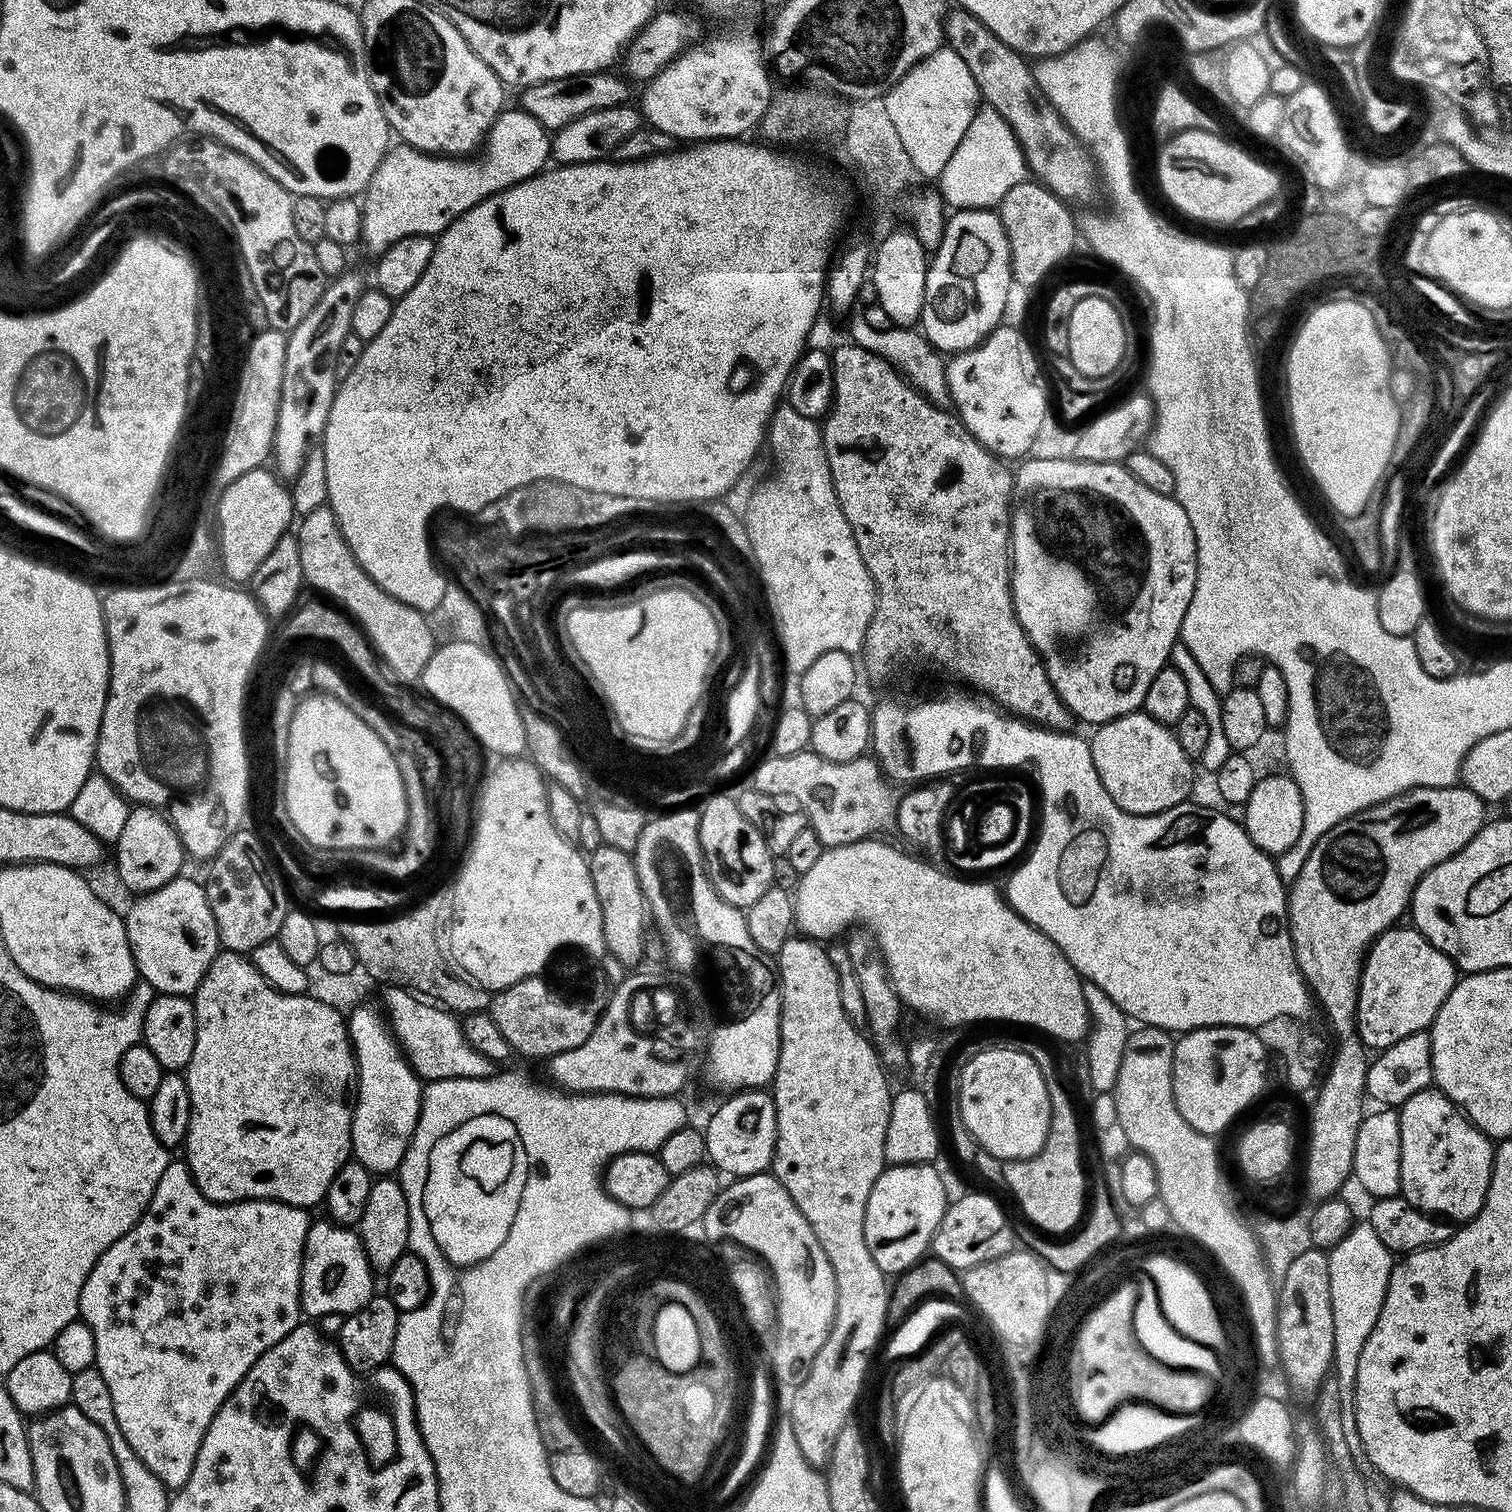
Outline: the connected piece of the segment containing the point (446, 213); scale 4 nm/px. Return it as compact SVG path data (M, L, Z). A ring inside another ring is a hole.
M520 106L510 108L501 111L490 126L480 160L423 152L406 143L389 147L362 196L362 244L379 254L402 238L435 238L487 196L545 171L551 157L550 132L534 114Z

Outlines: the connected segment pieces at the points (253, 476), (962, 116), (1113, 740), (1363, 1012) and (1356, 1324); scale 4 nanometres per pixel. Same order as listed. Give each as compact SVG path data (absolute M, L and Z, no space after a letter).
M261 466L242 473L236 481L227 485L219 493L215 501L216 508L216 536L220 539L220 564L229 581L248 582L251 580L258 566L262 565L263 559L277 545L278 540L289 531L288 523L293 523L294 513L292 508L292 493L287 487L283 488L281 477L275 471Z
M941 46L937 52L918 62L900 79L894 87L883 95L891 124L902 142L902 147L910 154L910 162L917 177L939 178L946 170L946 162L958 150L974 114L981 107L982 99L974 77L970 74L962 58L955 49Z
M1141 710L1099 725L1093 732L1096 733L1090 736L1090 743L1094 770L1098 770L1098 778L1102 778L1106 794L1110 794L1110 798L1114 798L1114 802L1118 802L1122 810L1135 816L1149 816L1162 810L1170 810L1189 799L1197 769L1192 768L1193 757L1188 756L1186 750L1182 750L1175 731L1169 725L1158 722Z
M1415 926L1400 927L1387 928L1376 937L1360 971L1356 1029L1368 1050L1383 1050L1415 1032L1428 1032L1458 979L1456 963L1442 954L1438 946L1431 944Z
M1366 1222L1357 1223L1327 1253L1330 1278L1330 1302L1334 1316L1334 1352L1331 1371L1338 1382L1342 1398L1342 1427L1346 1442L1355 1445L1359 1441L1356 1425L1356 1375L1358 1358L1362 1358L1362 1346L1378 1322L1382 1302L1386 1298L1388 1279L1394 1267L1393 1253L1382 1246L1382 1238Z

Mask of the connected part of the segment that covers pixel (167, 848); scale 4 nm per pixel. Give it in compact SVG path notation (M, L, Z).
M133 807L126 818L122 834L115 840L114 849L116 849L116 872L132 894L158 890L185 871L184 844L180 841L176 827L158 808Z

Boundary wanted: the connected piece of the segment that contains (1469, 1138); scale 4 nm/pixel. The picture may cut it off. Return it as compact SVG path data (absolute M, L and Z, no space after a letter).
M1435 1086L1414 1094L1398 1111L1402 1134L1399 1195L1433 1217L1472 1220L1482 1210L1492 1177L1493 1141Z

